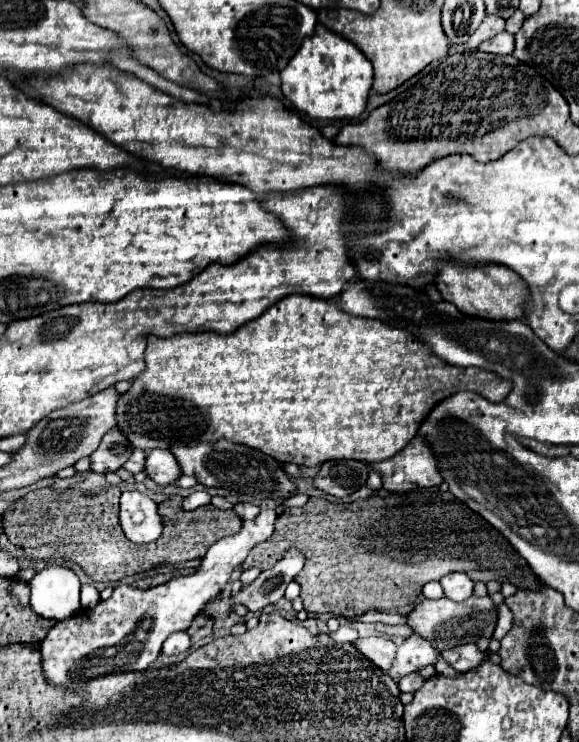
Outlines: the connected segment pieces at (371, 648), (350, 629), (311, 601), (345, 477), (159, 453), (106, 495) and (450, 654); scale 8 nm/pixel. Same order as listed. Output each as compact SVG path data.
M358 638L354 646L372 662L376 662L378 668L388 672L392 668L392 662L396 658L398 646L390 638Z
M344 624L344 626L340 626L338 630L330 632L330 638L332 638L334 642L354 642L354 640L358 638L358 632L354 630L354 626Z
M422 488L422 490L410 490L410 492L404 492L404 494L390 494L386 498L382 496L370 496L366 500L356 500L356 502L330 502L326 498L310 498L302 508L288 508L286 512L282 512L276 520L274 534L268 542L256 546L250 554L250 560L246 564L252 564L252 568L260 568L260 570L268 570L270 566L274 566L290 548L298 548L306 562L304 562L304 568L302 572L297 576L297 582L300 584L300 598L304 602L304 608L312 614L324 614L324 612L330 612L330 614L336 614L336 616L342 616L350 622L358 622L358 616L370 612L370 610L390 610L390 608L402 608L402 606L408 606L412 602L416 602L416 598L422 594L422 588L426 582L432 582L432 580L440 580L442 576L446 576L448 572L466 572L466 574L472 574L472 580L474 582L488 582L488 580L498 580L498 582L512 582L516 588L526 588L526 590L538 590L542 584L540 580L530 572L530 568L526 566L524 560L520 560L520 556L512 550L512 546L508 542L504 542L504 538L500 538L492 526L482 520L480 516L476 516L470 508L464 506L464 502L456 500L450 492L440 492L438 488Z
M356 460L324 462L318 476L314 478L314 486L330 496L344 498L366 484L368 472L370 466L366 462L356 462Z
M150 450L146 454L144 472L148 478L152 478L160 486L174 484L176 478L182 474L180 466L170 450Z
M116 486L112 488L100 488L96 498L88 498L84 496L84 492L80 490L68 490L62 494L52 492L50 488L40 488L34 490L30 494L26 494L24 498L20 498L18 508L10 510L2 516L4 522L4 532L10 538L10 542L14 546L18 546L24 556L30 562L74 562L78 564L94 582L118 582L124 576L134 576L146 570L152 570L154 566L162 566L162 564L178 564L178 562L188 562L188 560L200 560L204 558L206 550L218 542L224 536L230 536L234 532L240 530L240 518L234 514L234 510L218 510L212 504L204 506L204 508L196 508L196 510L182 510L182 498L180 496L170 496L168 500L164 500L162 504L158 504L158 512L162 514L162 522L164 530L162 536L156 542L150 544L134 544L128 542L128 538L124 538L124 530L120 530L120 522L118 522L118 494L120 490Z
M462 644L440 652L442 658L458 672L468 672L486 660L486 654L476 648L476 644Z

